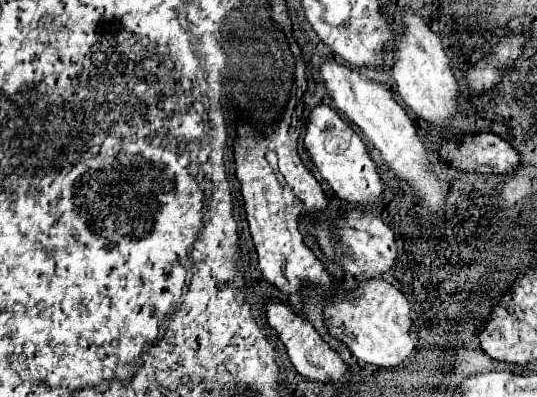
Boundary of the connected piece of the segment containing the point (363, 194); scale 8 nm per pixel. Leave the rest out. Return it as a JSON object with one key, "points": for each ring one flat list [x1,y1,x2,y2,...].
{"points":[[317,105,311,109,307,117,307,133,305,133,305,149,319,169,321,177,329,183,333,193,353,205,375,203,383,193,383,183,377,175,375,163,367,153,365,143,351,129,347,121,339,117,339,113,327,105]]}

